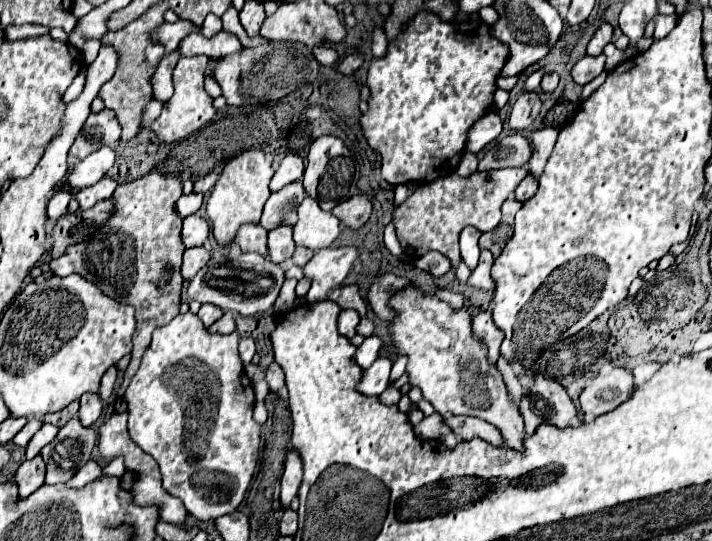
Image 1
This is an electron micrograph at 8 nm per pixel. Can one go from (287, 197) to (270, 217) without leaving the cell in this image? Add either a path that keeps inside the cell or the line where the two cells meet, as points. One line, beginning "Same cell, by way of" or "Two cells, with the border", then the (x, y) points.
Same cell, by way of (278, 209)

